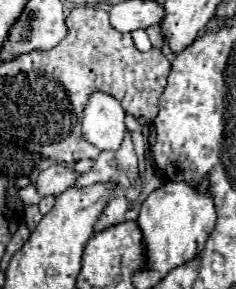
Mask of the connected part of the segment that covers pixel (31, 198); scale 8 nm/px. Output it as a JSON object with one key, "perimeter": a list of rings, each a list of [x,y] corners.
{"perimeter":[[[30,184],[19,191],[19,196],[25,205],[38,205],[41,200],[41,195],[38,194],[34,185]]]}

